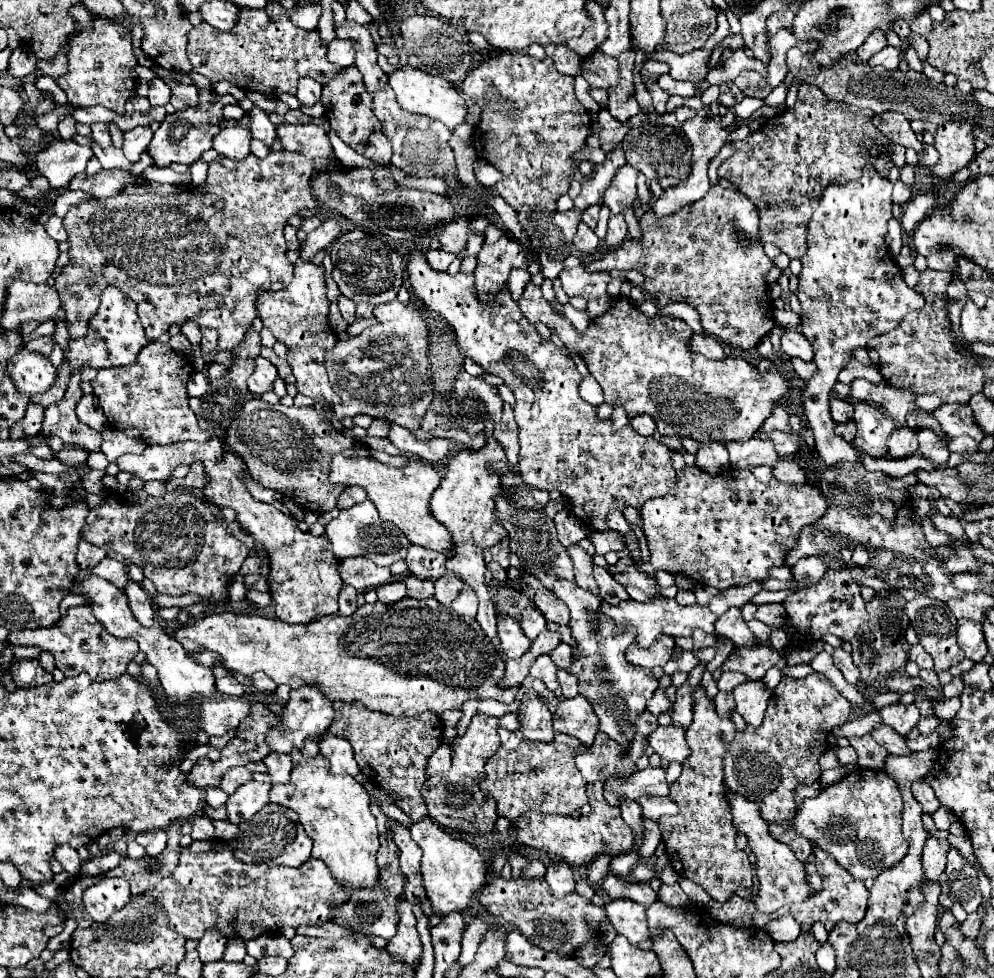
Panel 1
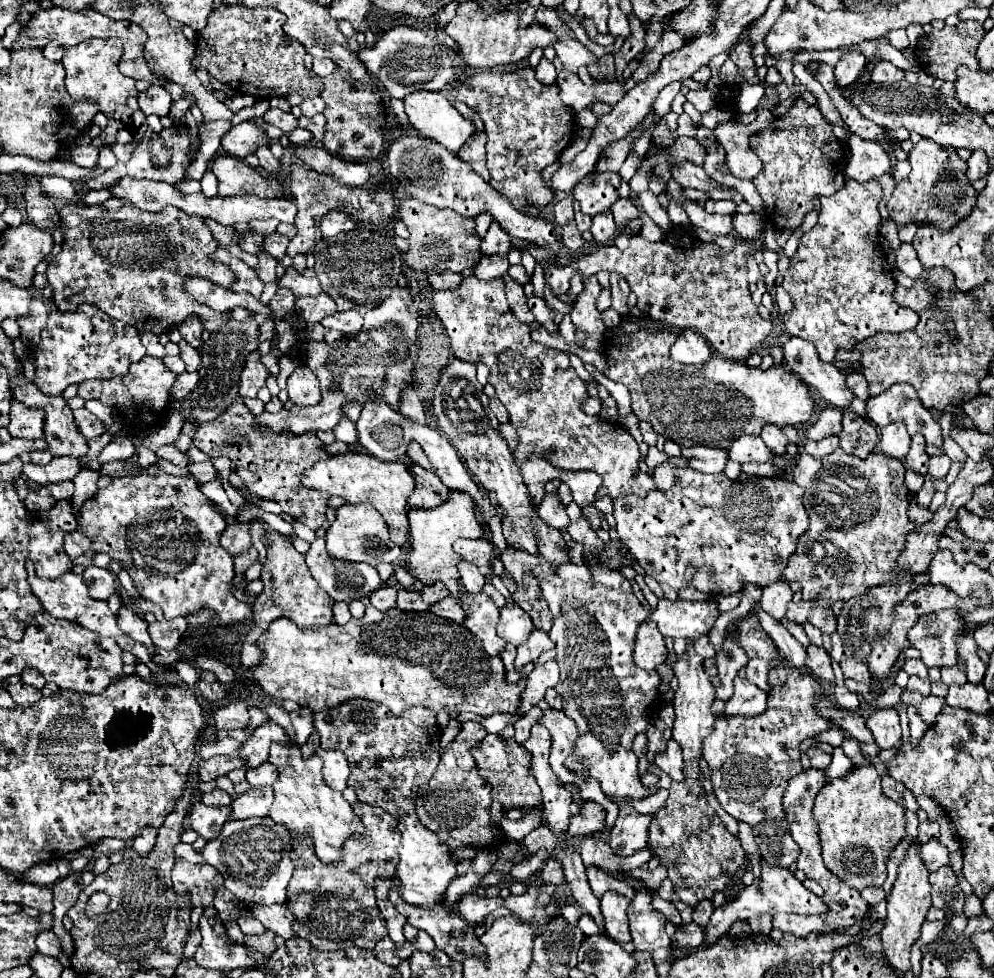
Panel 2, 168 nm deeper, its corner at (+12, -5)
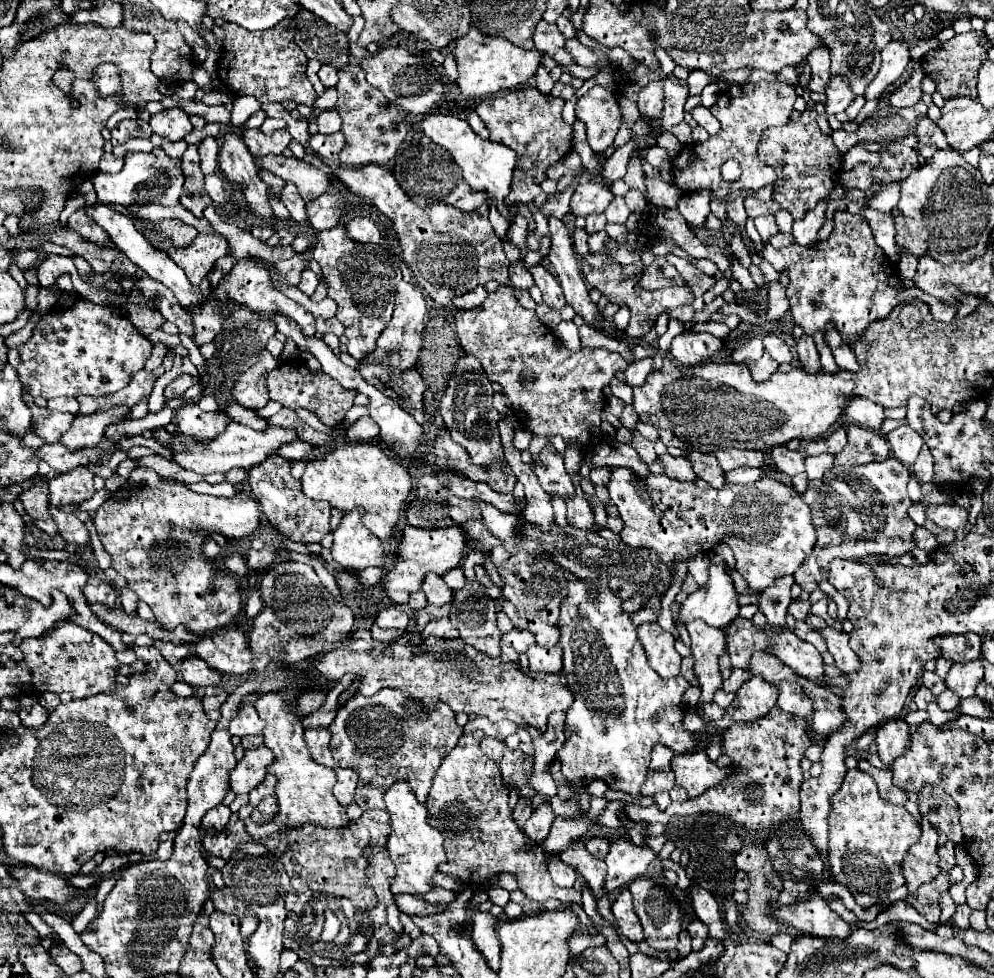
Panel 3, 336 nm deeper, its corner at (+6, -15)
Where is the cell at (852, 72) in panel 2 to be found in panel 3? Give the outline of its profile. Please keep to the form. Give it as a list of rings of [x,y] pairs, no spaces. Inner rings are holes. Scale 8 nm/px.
[[[830,77],[828,85],[826,85],[826,113],[828,115],[836,115],[840,111],[844,111],[852,101],[854,101],[854,93],[848,85],[846,77]]]

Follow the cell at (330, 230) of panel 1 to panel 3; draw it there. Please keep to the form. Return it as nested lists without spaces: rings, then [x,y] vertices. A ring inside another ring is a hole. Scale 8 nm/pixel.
[[[354,217],[346,225],[346,229],[348,229],[348,235],[358,243],[380,243],[380,239],[382,239],[376,223],[366,217]]]

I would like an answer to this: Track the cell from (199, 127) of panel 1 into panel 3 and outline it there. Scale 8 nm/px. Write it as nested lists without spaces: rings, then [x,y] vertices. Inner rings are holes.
[[[154,149],[152,153],[128,153],[124,157],[126,165],[120,173],[116,175],[104,175],[98,173],[94,177],[94,189],[98,193],[100,203],[118,203],[118,205],[150,205],[150,203],[160,203],[160,205],[178,205],[182,185],[184,185],[184,173],[180,169],[178,161],[172,161],[162,149]]]

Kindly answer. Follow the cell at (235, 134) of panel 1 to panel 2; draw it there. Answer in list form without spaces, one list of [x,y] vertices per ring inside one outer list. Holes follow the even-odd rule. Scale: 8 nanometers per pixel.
[[[246,121],[240,125],[234,125],[224,137],[222,137],[222,149],[232,155],[232,157],[240,157],[244,159],[248,153],[254,153],[256,147],[266,145],[268,137],[262,133],[262,129],[258,129],[254,123]]]

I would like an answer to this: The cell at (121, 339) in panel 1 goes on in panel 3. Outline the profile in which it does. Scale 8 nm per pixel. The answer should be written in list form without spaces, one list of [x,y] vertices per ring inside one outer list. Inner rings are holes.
[[[78,297],[68,307],[50,309],[48,315],[36,325],[30,339],[18,347],[18,351],[22,359],[18,367],[18,377],[32,397],[44,397],[44,399],[80,397],[80,395],[100,397],[100,395],[116,393],[122,387],[126,387],[132,375],[144,369],[144,363],[150,357],[152,345],[142,333],[136,331],[136,327],[130,323],[130,319],[124,315],[120,307],[94,305]]]

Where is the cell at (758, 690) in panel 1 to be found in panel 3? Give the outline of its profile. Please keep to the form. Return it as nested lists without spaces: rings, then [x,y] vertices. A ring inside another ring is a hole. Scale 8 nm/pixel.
[[[754,675],[736,691],[732,705],[726,709],[724,717],[716,721],[716,725],[720,729],[726,729],[736,721],[748,723],[748,721],[762,719],[776,705],[776,697],[778,697],[778,689],[766,683],[760,675]]]

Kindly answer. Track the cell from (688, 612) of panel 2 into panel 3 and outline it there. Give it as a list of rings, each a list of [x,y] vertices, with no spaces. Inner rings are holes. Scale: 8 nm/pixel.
[[[724,561],[716,565],[710,563],[706,585],[684,601],[680,621],[688,623],[692,619],[702,619],[708,625],[722,629],[738,615],[738,611],[738,593],[732,577],[728,575],[728,565]]]

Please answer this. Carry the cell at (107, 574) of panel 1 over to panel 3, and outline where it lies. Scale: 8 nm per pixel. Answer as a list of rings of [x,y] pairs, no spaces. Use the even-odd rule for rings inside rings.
[[[90,577],[84,585],[84,597],[88,603],[104,603],[108,607],[114,607],[116,603],[116,589],[108,583],[102,583],[98,577]]]

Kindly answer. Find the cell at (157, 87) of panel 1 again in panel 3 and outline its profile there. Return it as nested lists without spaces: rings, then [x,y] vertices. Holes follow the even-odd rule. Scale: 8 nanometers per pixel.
[[[170,109],[150,117],[150,127],[156,135],[166,137],[168,141],[180,141],[192,131],[192,123],[182,109]]]

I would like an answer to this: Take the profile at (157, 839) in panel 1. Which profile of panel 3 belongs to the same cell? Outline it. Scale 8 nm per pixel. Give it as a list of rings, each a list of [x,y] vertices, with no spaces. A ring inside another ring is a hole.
[[[176,831],[162,833],[162,835],[160,835],[160,847],[158,847],[158,851],[154,853],[154,857],[156,857],[156,859],[162,859],[162,861],[170,859],[172,849],[174,849],[174,835],[176,835]]]

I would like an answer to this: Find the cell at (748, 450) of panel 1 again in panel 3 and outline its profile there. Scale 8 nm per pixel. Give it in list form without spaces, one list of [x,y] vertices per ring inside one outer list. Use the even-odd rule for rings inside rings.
[[[670,453],[658,455],[658,459],[664,465],[664,475],[670,479],[680,479],[680,481],[694,481],[698,479],[690,461],[686,457],[672,457]]]

